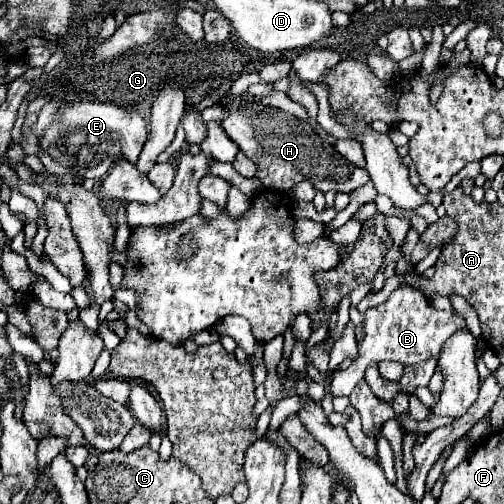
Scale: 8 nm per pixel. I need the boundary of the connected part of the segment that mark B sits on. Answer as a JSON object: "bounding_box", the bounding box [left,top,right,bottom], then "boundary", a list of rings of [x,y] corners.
{"bounding_box":[332,284,468,396],"boundary":[[[404,284],[404,286],[396,288],[384,304],[366,310],[364,330],[366,330],[366,336],[360,342],[358,358],[346,370],[334,374],[336,376],[332,380],[334,396],[350,396],[354,386],[364,378],[364,370],[368,366],[380,364],[384,360],[396,360],[402,366],[408,366],[408,364],[416,364],[416,362],[422,362],[428,358],[438,358],[444,342],[454,332],[468,330],[468,328],[466,328],[464,318],[458,312],[444,312],[444,310],[432,308],[428,298],[420,290]]]}

